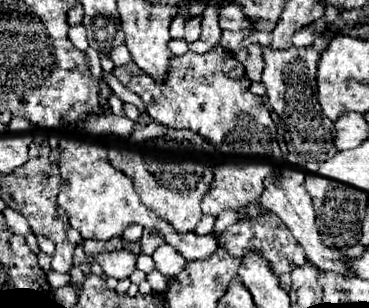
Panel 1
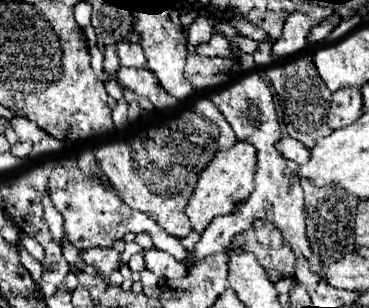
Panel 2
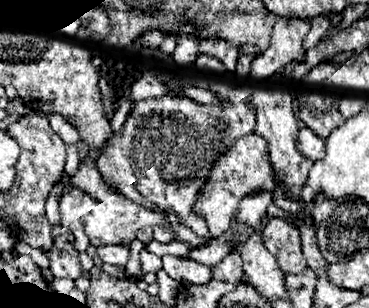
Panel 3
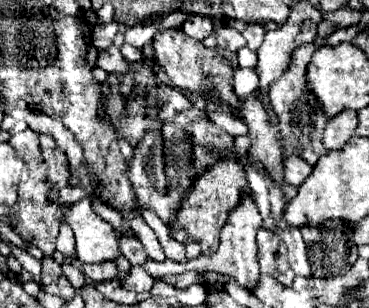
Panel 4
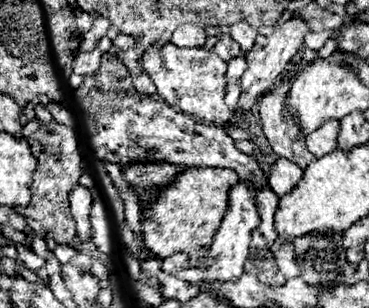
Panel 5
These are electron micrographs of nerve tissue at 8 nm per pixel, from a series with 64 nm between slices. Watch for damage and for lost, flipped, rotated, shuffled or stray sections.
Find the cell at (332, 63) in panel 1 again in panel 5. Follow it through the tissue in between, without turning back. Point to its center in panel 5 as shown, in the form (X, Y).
(322, 92)

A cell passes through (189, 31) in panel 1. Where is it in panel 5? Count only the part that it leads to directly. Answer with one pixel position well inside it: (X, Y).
(187, 36)

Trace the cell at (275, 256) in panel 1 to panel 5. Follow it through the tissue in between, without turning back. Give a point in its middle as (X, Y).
(260, 262)

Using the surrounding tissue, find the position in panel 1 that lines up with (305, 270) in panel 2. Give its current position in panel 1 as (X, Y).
(312, 261)

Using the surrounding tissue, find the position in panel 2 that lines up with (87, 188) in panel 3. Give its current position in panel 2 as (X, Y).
(87, 176)

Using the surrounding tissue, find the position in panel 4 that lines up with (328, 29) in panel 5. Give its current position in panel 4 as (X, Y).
(333, 27)

